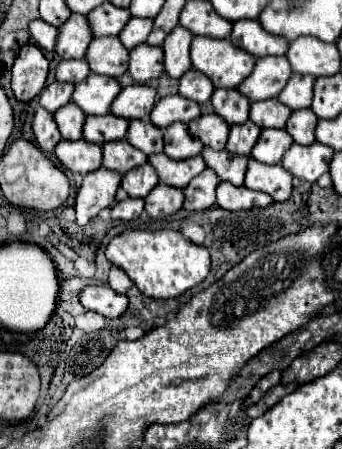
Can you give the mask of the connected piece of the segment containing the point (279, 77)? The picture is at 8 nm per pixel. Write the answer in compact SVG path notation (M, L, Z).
M286 56L258 58L252 74L236 90L248 96L250 102L270 100L280 94L280 90L286 86L290 76L292 76L292 68Z

